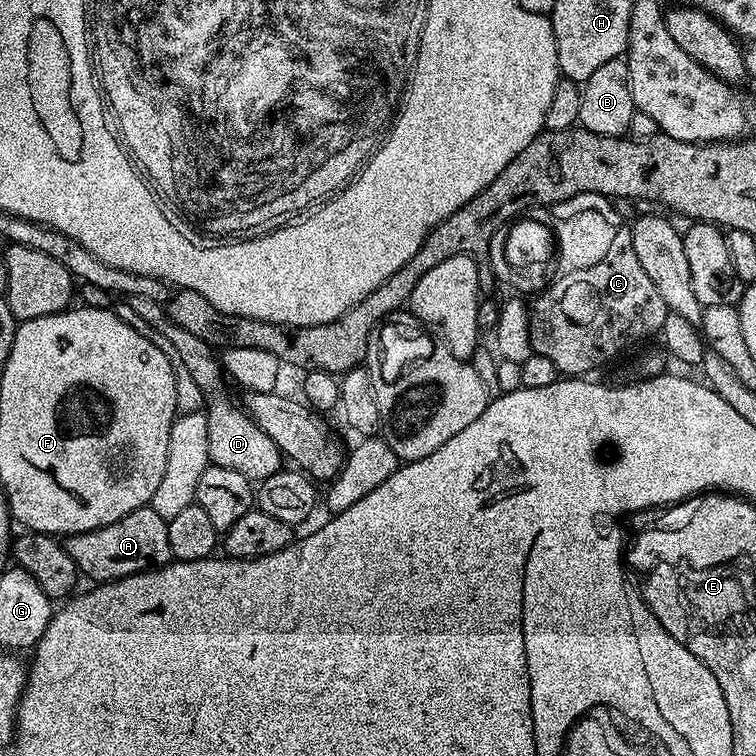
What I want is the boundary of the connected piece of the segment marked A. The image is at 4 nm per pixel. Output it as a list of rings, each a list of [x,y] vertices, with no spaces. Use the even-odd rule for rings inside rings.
[[[150,506],[134,510],[134,514],[126,514],[126,518],[118,518],[118,522],[110,522],[110,526],[69,536],[63,541],[63,546],[70,558],[74,558],[77,573],[84,575],[85,572],[92,582],[121,580],[136,572],[159,568],[172,560],[168,521]]]

